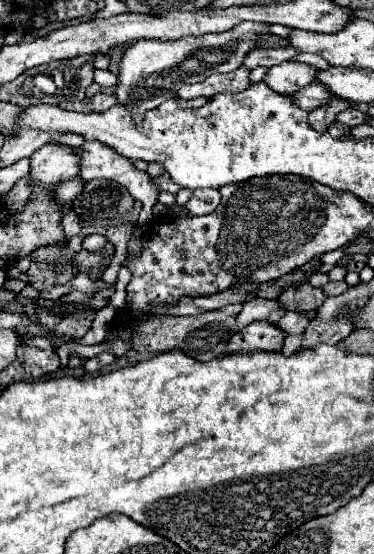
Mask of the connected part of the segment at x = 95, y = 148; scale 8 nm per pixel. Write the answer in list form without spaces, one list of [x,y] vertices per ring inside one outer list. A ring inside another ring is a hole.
[[[99,141],[83,143],[79,149],[75,149],[75,153],[79,155],[79,179],[83,179],[85,183],[91,181],[91,179],[109,179],[109,181],[115,181],[115,183],[123,185],[135,199],[139,199],[143,203],[143,211],[139,213],[139,221],[137,221],[139,227],[145,227],[147,221],[153,219],[151,207],[155,205],[159,191],[155,187],[155,181],[145,171],[137,171],[129,159],[117,155],[113,149],[101,145]]]

